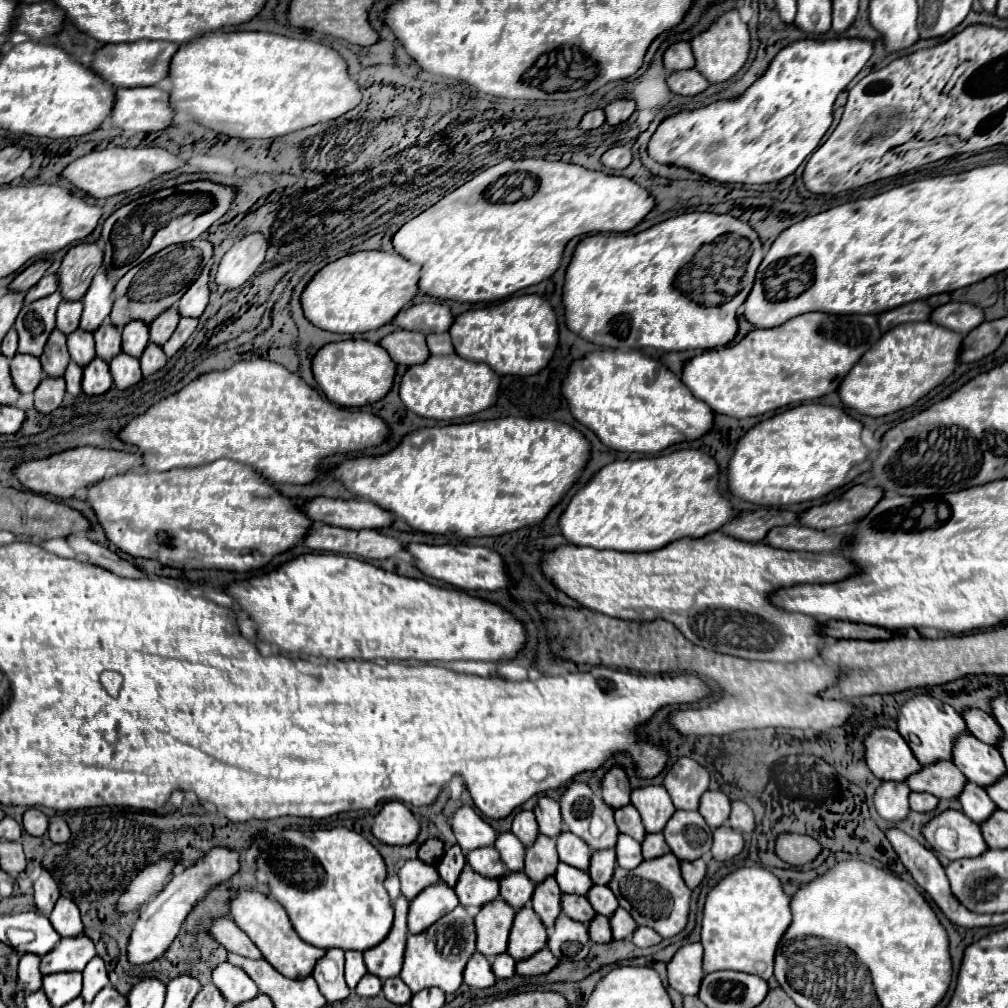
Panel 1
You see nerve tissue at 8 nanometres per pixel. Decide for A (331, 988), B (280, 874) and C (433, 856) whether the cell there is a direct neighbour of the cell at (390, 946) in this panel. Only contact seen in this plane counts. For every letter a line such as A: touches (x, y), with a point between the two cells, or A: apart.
A: apart
B: touches (387, 933)
C: apart

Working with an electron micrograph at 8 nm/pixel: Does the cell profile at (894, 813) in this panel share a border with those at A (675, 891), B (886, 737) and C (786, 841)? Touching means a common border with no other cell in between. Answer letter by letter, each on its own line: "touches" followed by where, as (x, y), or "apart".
A: apart
B: touches (894, 781)
C: apart

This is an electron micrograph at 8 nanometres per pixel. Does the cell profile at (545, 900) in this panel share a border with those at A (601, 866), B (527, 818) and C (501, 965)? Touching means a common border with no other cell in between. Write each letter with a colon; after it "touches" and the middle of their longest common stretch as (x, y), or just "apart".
A: apart
B: apart
C: apart

